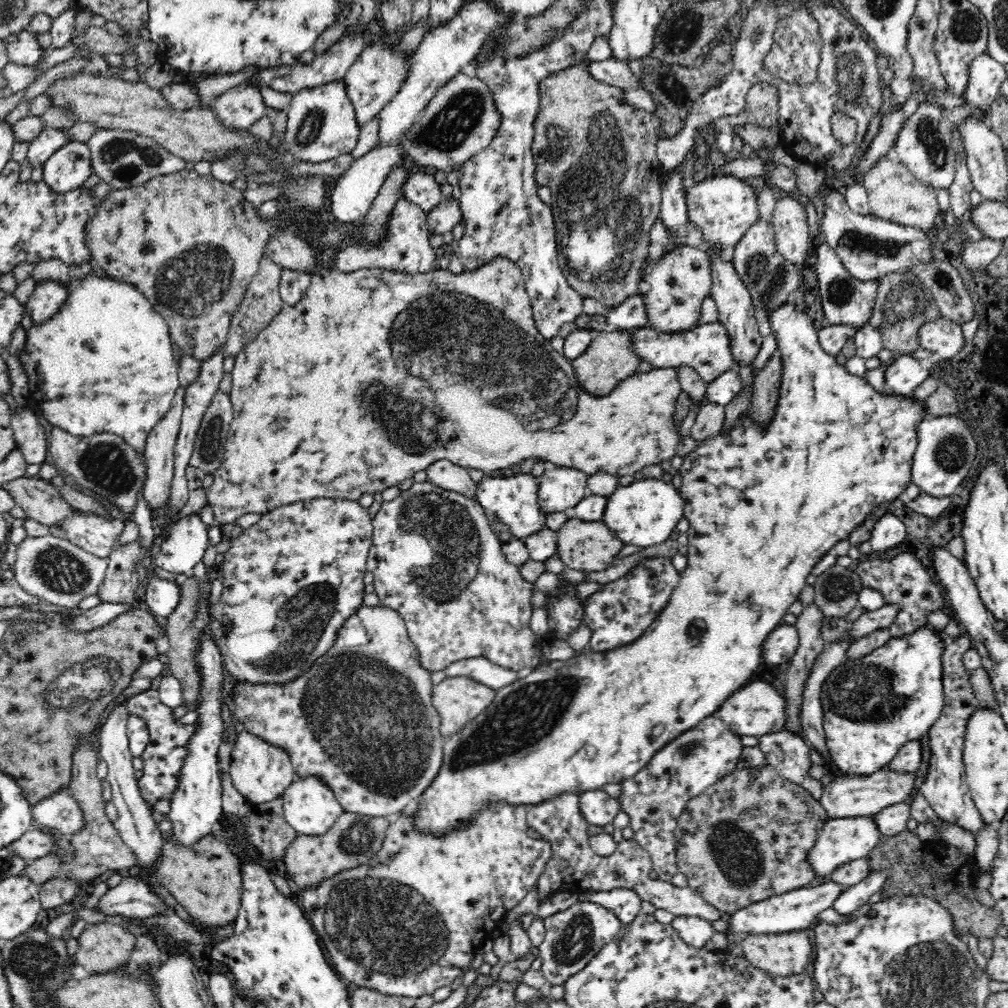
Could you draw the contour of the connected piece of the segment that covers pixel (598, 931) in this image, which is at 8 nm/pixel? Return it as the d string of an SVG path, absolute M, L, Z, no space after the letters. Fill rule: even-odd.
M579 900L569 908L544 919L545 939L539 946L542 958L541 971L550 984L564 984L571 976L580 972L604 945L614 940L622 922L611 910L596 902Z

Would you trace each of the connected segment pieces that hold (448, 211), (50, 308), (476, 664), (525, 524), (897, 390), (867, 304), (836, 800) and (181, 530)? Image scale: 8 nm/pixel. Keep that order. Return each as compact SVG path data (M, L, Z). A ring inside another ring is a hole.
M447 194L434 208L427 213L426 223L431 234L444 234L452 231L463 219L459 199Z
M43 282L35 286L27 303L23 306L25 314L32 320L34 326L42 326L66 302L69 290L56 282Z
M486 658L462 660L450 664L444 672L447 677L466 677L495 691L516 682L523 675L522 672L498 666Z
M516 471L511 473L490 473L477 484L476 499L483 507L489 507L502 523L508 526L514 539L526 540L540 534L546 527L546 513L537 502L538 481L531 474Z
M912 354L898 356L886 370L886 389L896 395L912 395L914 389L929 376L931 371L924 369Z
M826 243L817 251L816 272L818 276L821 305L830 325L852 326L856 330L869 323L877 297L878 280L858 280L844 266L841 258Z
M889 764L868 776L846 775L826 784L819 802L829 818L856 818L872 816L883 808L905 802L916 784L916 772L896 772Z
M198 512L178 519L166 541L151 550L151 564L175 575L192 575L192 570L210 548L208 527L202 522Z

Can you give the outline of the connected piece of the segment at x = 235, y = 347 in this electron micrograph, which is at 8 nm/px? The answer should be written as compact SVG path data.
M262 254L260 258L258 270L255 272L254 278L247 286L247 291L240 302L238 310L232 316L232 322L229 327L227 343L222 348L224 358L236 356L244 347L252 342L264 328L271 324L275 314L278 314L284 307L281 294L278 288L280 280L281 267L276 264L268 255Z

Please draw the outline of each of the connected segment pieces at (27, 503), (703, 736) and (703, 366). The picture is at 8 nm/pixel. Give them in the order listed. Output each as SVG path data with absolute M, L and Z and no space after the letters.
M20 477L5 482L3 489L14 497L15 504L24 510L27 519L49 528L80 512L64 499L56 489L56 483L43 481L38 477Z
M712 713L694 728L680 734L680 738L664 744L632 778L618 782L621 788L620 797L616 798L619 811L628 815L633 839L648 851L658 879L670 881L679 872L674 830L684 806L690 798L734 772L744 747L741 736L732 732L716 713Z
M718 322L698 325L696 329L676 334L662 334L648 329L633 329L633 347L641 360L650 362L658 368L678 368L678 366L691 366L707 384L716 380L720 374L730 369L738 371L740 364L735 361L732 354L730 338L724 325Z

